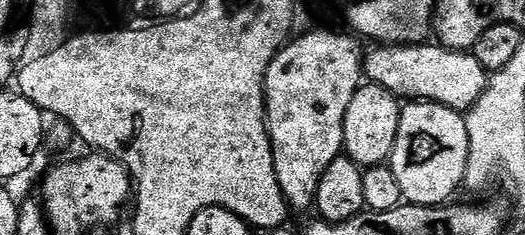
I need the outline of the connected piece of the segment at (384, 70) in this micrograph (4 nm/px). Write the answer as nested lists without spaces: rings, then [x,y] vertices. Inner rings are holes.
[[[432,41],[376,45],[373,48],[362,59],[362,71],[367,82],[377,83],[401,101],[437,103],[467,113],[478,97],[482,97],[488,84],[490,72],[478,65],[468,51],[452,51]]]

